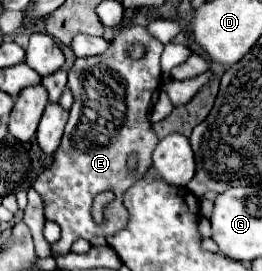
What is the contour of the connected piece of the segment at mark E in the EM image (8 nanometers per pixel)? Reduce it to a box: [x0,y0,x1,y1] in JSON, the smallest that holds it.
[33,25,163,253]

